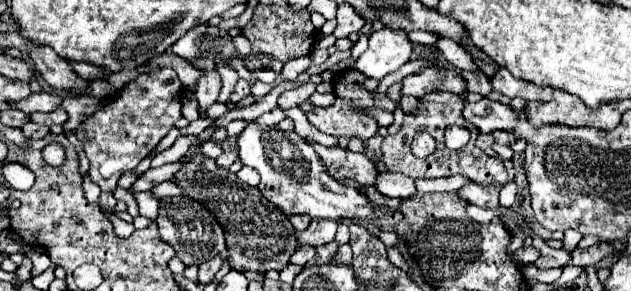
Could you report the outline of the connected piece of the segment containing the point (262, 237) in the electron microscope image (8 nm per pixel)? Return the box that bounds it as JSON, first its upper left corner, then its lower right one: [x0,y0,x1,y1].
[175,151,297,271]

